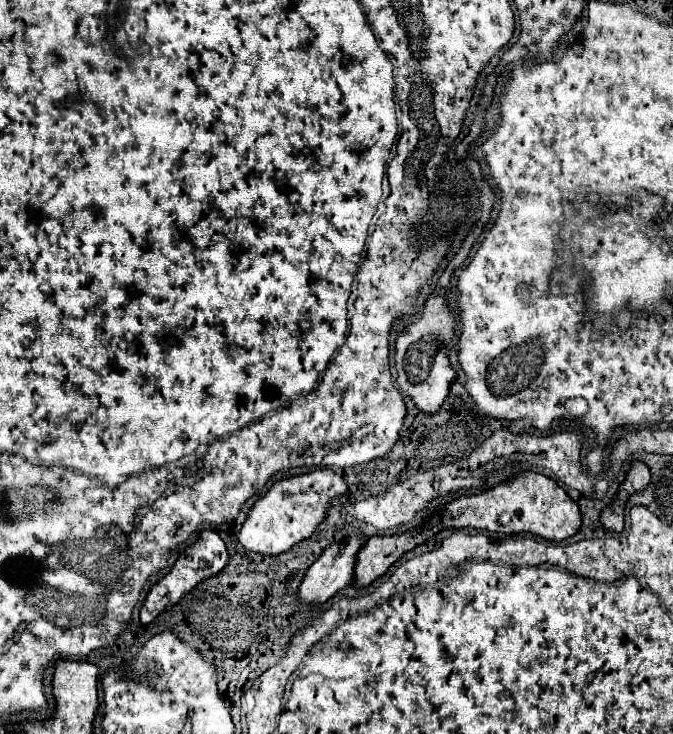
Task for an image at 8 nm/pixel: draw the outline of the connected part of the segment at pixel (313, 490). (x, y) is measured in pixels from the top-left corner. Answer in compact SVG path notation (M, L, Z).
M316 469L304 475L276 481L270 487L270 491L264 497L260 497L250 509L238 533L238 541L248 551L254 551L254 553L262 553L262 555L284 553L292 545L300 543L302 539L308 539L316 531L316 527L324 521L330 501L338 495L344 495L346 491L348 487L344 479L330 469Z

